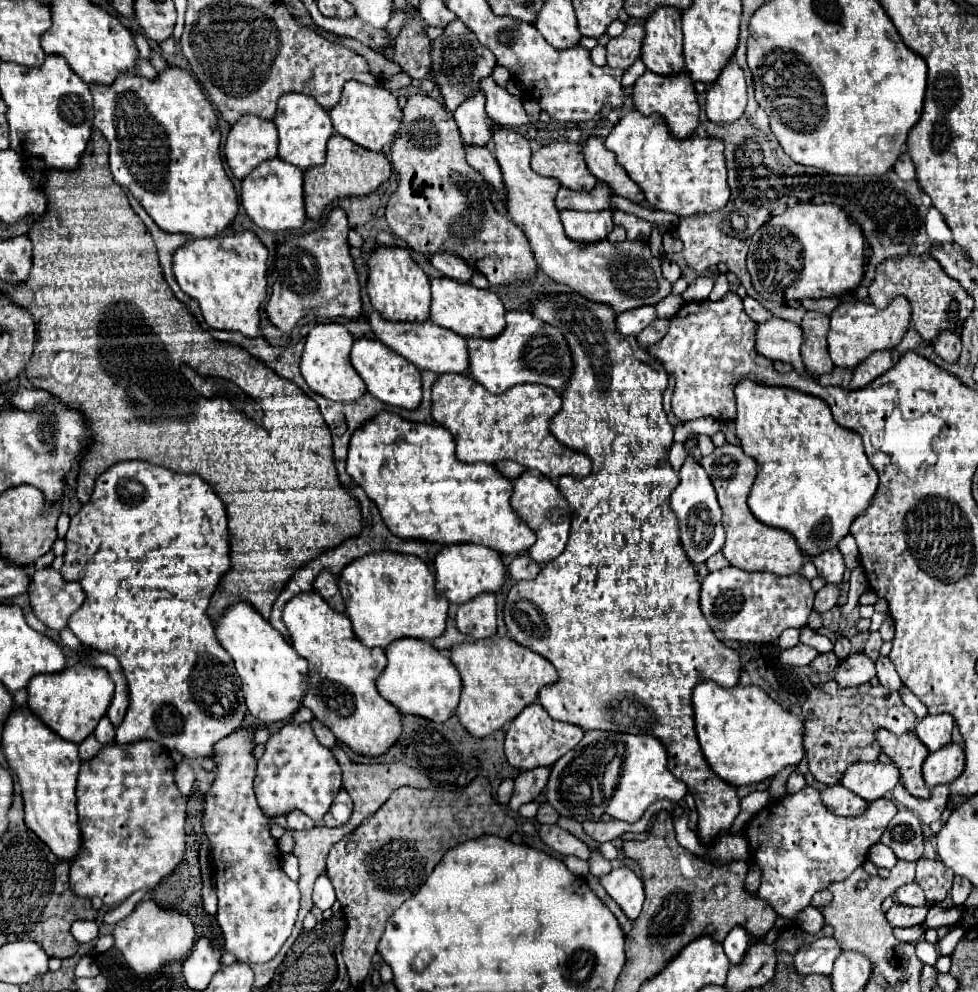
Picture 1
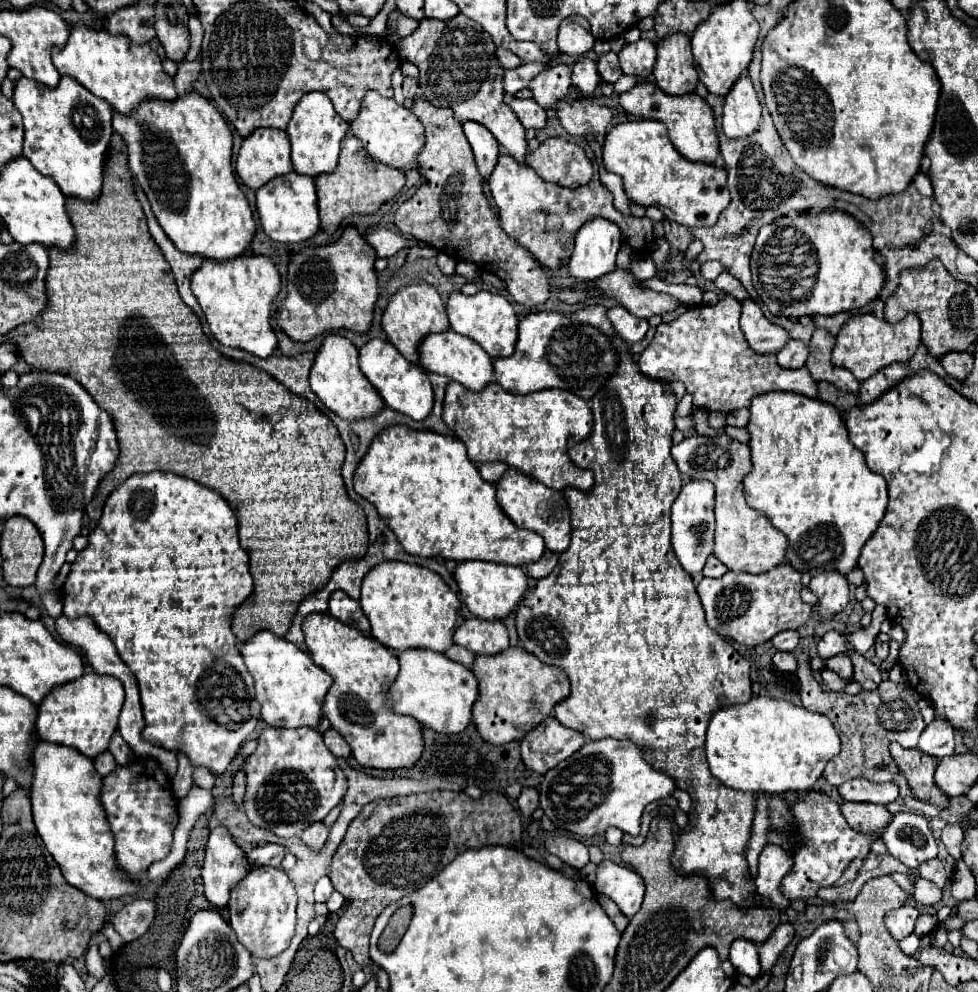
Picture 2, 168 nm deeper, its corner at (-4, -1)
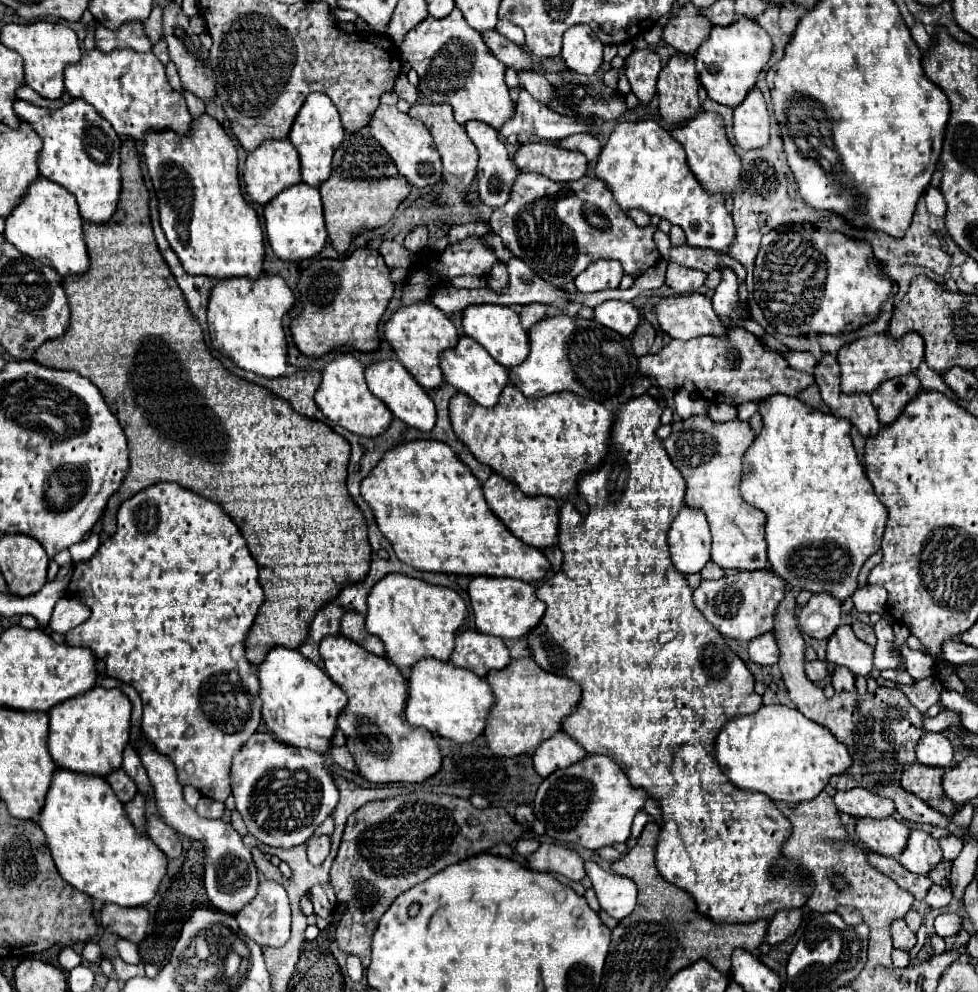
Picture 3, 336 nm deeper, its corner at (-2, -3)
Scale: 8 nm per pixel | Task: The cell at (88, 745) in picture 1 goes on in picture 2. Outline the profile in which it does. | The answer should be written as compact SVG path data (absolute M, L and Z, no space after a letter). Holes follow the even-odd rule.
M102 753L102 755L98 755L96 759L94 759L94 765L96 765L96 771L100 773L100 775L108 775L110 771L114 771L116 769L116 761L114 761L114 757L112 757L112 753Z

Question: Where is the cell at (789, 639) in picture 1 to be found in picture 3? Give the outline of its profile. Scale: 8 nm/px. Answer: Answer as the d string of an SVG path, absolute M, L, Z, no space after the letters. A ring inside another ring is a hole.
M772 633L756 637L756 639L750 643L748 653L750 653L750 659L756 661L756 663L760 663L760 665L778 663L778 657L780 657L780 649L778 649L776 637L774 637Z

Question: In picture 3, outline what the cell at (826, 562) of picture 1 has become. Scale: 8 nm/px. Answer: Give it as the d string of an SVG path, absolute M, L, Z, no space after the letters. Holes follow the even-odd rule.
M830 593L812 595L798 615L798 625L814 639L828 639L840 625L840 607L842 603Z

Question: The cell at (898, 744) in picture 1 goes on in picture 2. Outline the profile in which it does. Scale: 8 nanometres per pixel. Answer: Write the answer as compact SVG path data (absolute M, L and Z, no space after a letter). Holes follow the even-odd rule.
M898 743L890 745L890 753L898 763L900 771L908 779L910 789L916 799L924 803L932 803L940 809L948 809L948 797L934 783L934 771L938 767L938 759L922 753L920 749L904 749Z

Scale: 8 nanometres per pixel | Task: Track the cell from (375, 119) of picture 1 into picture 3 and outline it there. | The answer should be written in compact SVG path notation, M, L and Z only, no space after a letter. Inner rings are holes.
M378 105L378 109L372 113L368 123L370 137L374 137L386 153L392 157L398 173L406 177L406 181L414 187L432 187L442 177L440 167L440 155L434 151L432 135L426 131L424 123L418 119L412 119L408 113L400 113L396 107L390 105Z

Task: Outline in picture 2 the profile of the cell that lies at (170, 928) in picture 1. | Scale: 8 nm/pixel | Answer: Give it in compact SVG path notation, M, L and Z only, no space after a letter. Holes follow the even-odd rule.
M136 899L116 911L112 925L122 935L124 941L134 941L142 937L154 921L154 903L146 899Z

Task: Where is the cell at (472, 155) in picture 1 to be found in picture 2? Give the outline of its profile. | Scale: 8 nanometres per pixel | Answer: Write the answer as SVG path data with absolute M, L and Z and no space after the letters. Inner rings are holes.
M500 155L496 169L488 179L488 185L496 201L498 219L504 233L510 235L526 251L530 251L546 271L558 271L570 259L570 253L574 251L574 233L578 233L578 229L586 221L592 221L596 217L614 221L620 227L622 243L638 253L646 249L646 237L648 245L654 245L652 221L646 217L626 217L616 211L612 205L612 193L600 181L590 181L582 187L568 189L542 181L530 167L516 163L510 155Z

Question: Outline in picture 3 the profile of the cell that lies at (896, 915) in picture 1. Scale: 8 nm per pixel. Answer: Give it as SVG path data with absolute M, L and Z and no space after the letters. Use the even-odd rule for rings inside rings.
M894 919L890 923L890 933L896 949L912 949L916 945L916 933L912 933L904 919Z

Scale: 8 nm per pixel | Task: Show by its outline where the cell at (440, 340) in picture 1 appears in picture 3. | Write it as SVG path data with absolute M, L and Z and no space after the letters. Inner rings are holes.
M460 337L456 347L446 349L446 351L440 353L440 369L442 369L442 375L444 375L446 383L450 383L458 391L470 395L476 403L480 403L484 407L494 407L500 391L508 383L508 369L502 367L500 363L496 363L488 355L488 351L470 337Z

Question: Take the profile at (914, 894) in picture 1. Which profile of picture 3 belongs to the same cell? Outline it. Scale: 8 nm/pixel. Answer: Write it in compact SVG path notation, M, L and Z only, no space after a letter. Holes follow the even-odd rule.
M932 885L930 891L924 897L924 901L928 903L928 907L936 907L936 909L946 907L950 903L950 899L952 899L950 887L942 887L942 885Z

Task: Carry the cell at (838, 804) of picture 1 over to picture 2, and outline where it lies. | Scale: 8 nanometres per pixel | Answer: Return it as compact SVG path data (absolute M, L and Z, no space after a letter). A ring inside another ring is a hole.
M842 803L842 815L858 833L878 833L890 823L892 813L882 805L872 803Z

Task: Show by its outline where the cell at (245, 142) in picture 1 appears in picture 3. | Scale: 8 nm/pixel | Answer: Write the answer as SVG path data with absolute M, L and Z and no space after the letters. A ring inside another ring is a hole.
M288 139L262 141L252 153L248 153L242 177L244 177L246 193L250 195L250 199L260 205L266 205L282 189L294 183L300 183L300 161L298 161L298 153L294 151L294 145Z

